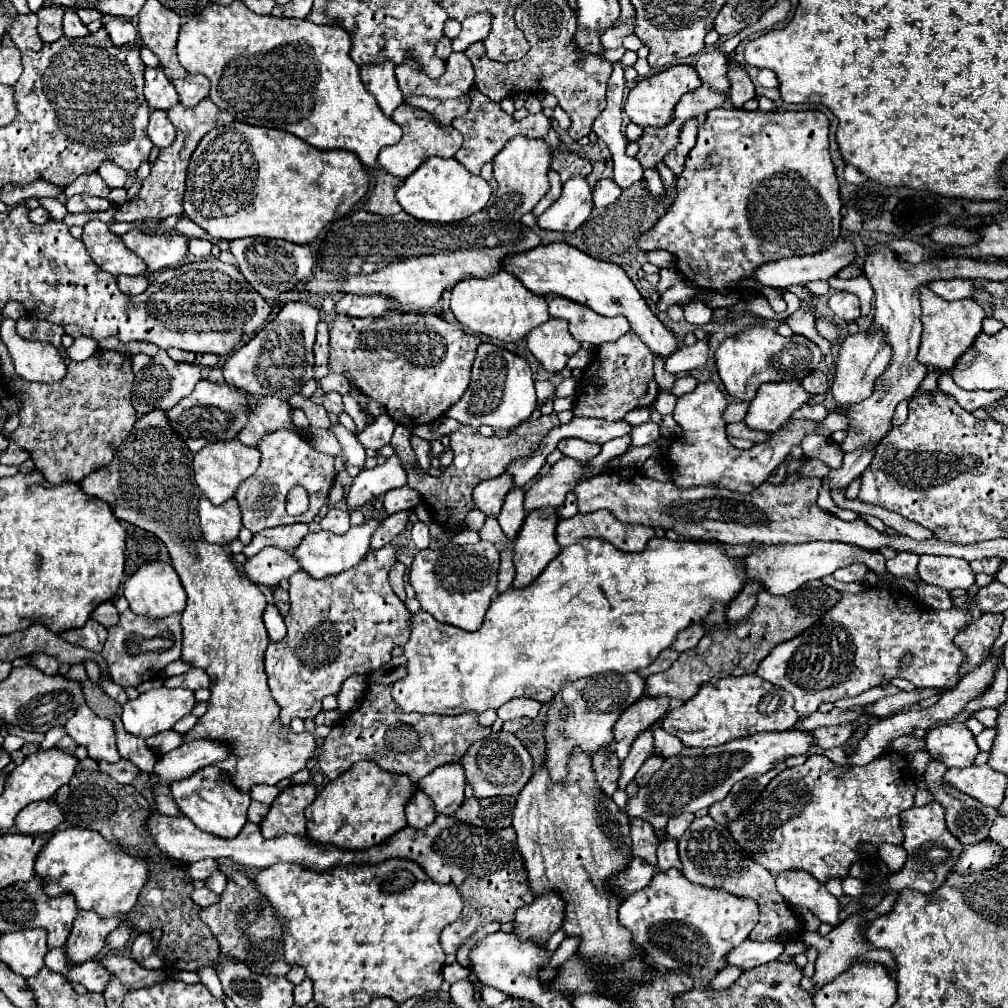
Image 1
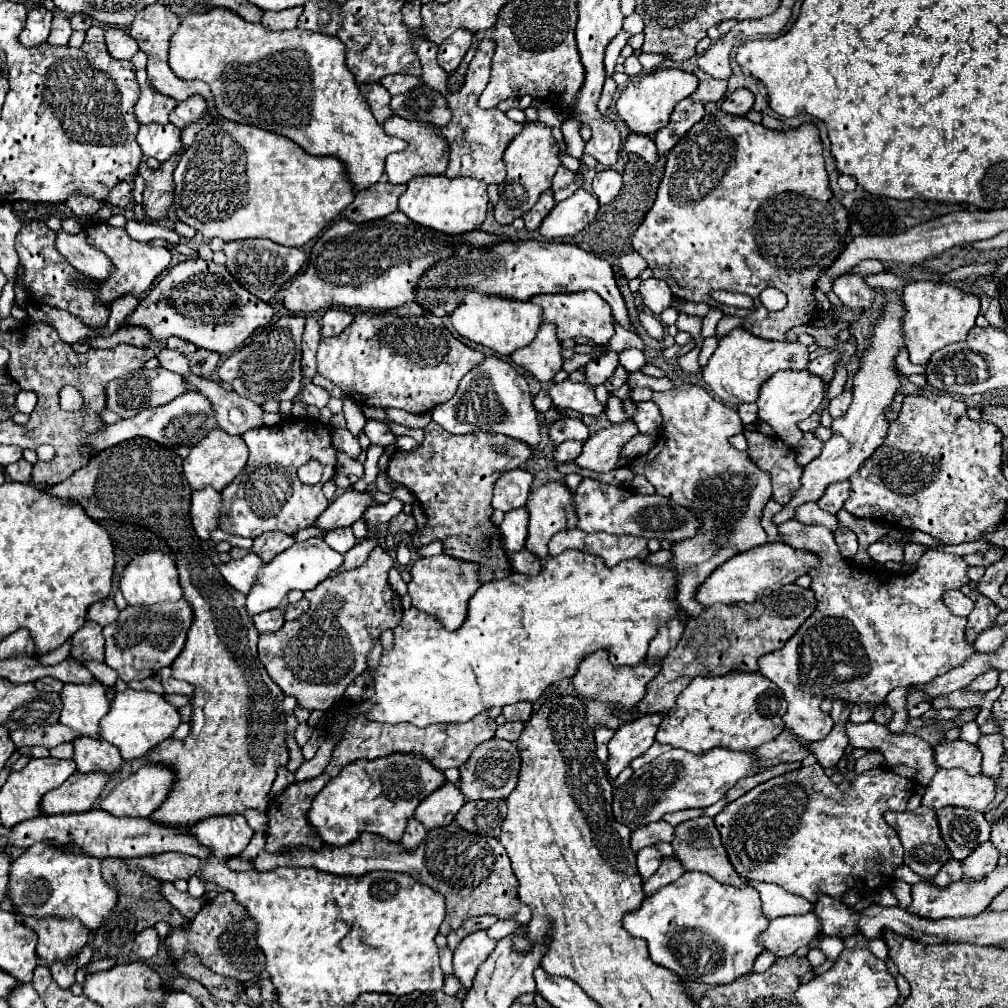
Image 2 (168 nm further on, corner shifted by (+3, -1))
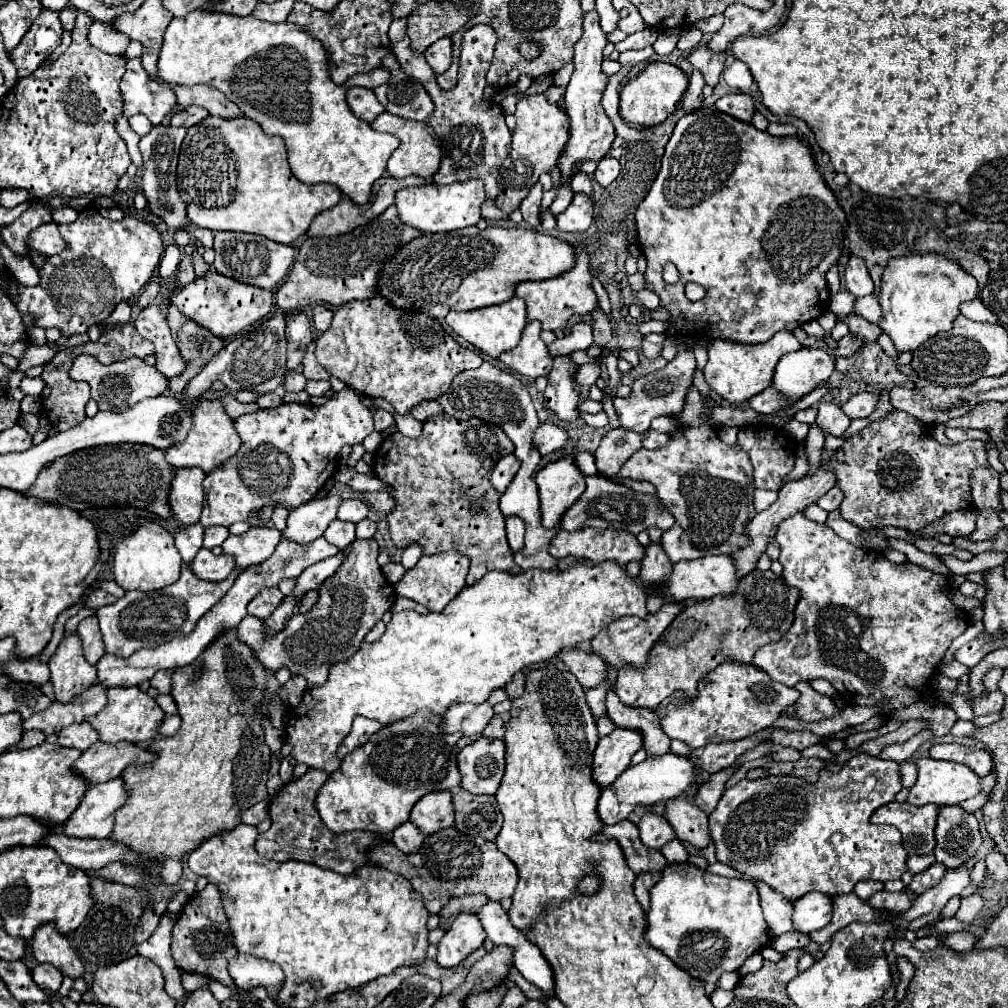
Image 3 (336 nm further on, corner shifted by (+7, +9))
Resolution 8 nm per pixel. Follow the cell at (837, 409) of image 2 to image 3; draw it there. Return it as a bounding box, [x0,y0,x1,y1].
[816,402,850,438]

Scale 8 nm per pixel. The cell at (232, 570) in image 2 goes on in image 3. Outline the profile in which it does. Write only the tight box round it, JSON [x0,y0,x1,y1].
[190,548,234,582]

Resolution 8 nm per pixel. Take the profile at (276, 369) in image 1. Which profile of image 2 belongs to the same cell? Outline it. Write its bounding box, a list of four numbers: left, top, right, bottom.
[218,316,304,404]

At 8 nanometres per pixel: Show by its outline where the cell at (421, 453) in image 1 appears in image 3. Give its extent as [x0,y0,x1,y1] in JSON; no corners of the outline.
[396,414,422,438]

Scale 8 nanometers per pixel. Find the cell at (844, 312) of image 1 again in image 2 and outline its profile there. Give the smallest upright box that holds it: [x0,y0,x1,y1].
[832,274,874,310]

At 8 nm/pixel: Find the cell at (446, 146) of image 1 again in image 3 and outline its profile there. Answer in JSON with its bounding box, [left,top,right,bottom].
[370,112,442,180]

